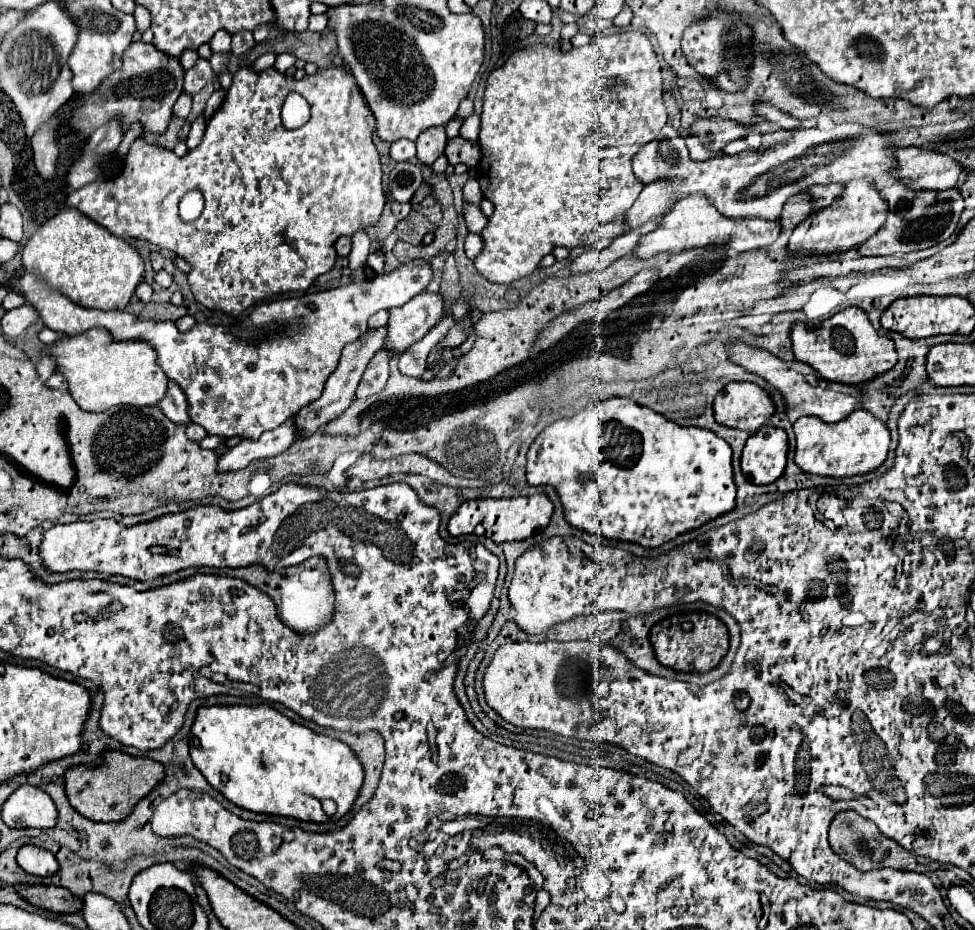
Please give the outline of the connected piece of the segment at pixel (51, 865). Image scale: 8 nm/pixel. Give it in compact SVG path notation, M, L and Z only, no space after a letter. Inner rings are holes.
M23 846L17 854L17 862L27 874L35 876L53 876L59 872L57 858L49 850L37 846Z

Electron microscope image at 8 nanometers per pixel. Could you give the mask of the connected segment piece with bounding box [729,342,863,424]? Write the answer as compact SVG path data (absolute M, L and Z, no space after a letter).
M733 342L729 344L729 354L731 360L743 368L749 368L751 372L759 374L761 378L765 378L769 384L773 384L783 398L787 400L787 418L791 422L797 422L801 416L817 416L827 424L845 420L853 410L863 408L861 404L861 388L857 386L847 386L847 384L835 384L835 382L827 382L825 378L821 378L817 374L817 370L813 370L809 364L793 360L793 362L783 362L779 358L775 358L773 354L759 350L759 348L751 348L747 344L741 342Z

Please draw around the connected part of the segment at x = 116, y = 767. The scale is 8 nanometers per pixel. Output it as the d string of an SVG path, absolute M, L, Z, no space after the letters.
M107 752L105 764L99 768L77 766L67 770L67 798L71 806L89 820L95 822L121 822L125 820L135 804L145 798L165 778L165 766L151 758L135 758L125 752Z

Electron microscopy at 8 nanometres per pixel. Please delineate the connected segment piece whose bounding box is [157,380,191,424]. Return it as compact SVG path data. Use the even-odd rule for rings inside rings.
M169 380L169 388L163 400L157 402L157 406L163 410L163 414L173 420L173 422L191 422L189 414L187 414L187 402L185 402L185 394L181 392L181 388Z

